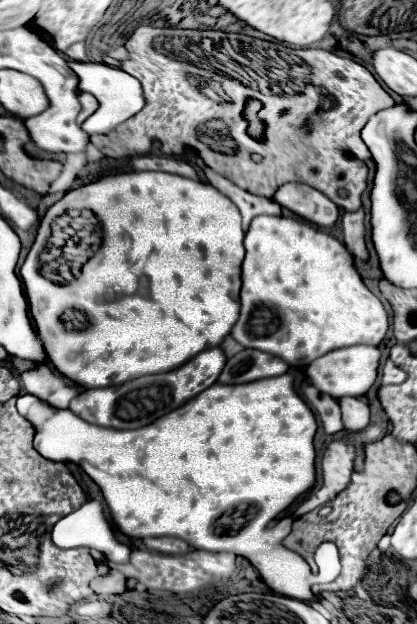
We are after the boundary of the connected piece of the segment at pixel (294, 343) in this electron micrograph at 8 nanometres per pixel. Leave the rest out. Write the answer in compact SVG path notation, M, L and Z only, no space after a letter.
M260 215L250 223L244 237L245 258L242 263L242 311L232 329L232 337L248 349L260 349L282 357L288 365L304 367L316 357L350 345L378 345L388 331L388 313L382 303L364 287L352 255L332 235L314 225L292 217Z

